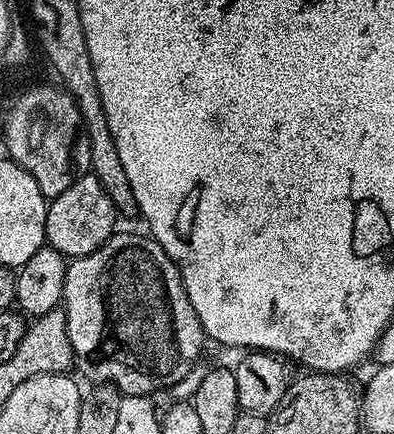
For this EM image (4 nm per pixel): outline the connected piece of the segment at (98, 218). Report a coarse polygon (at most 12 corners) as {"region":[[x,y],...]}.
{"region":[[94,173],[49,201],[46,244],[68,259],[116,232]]}

